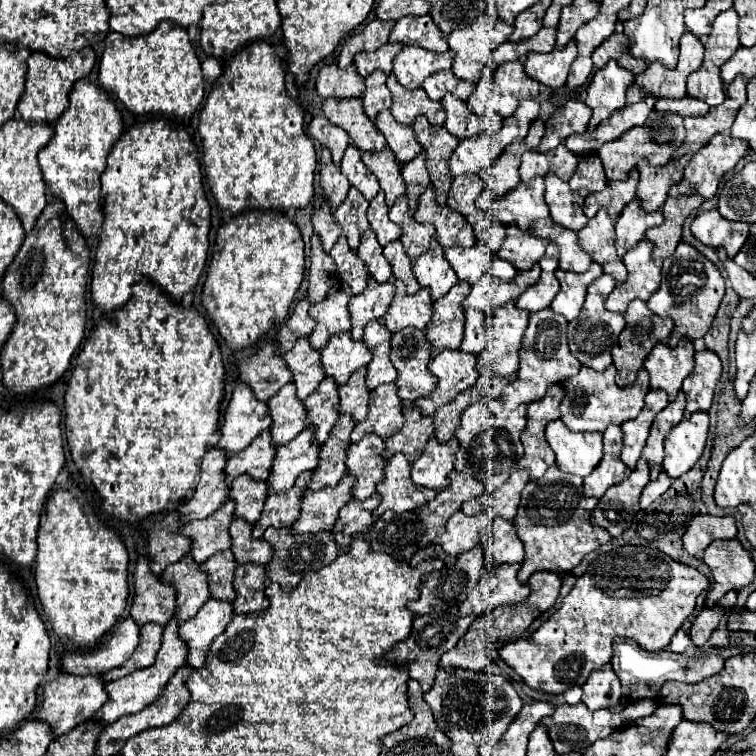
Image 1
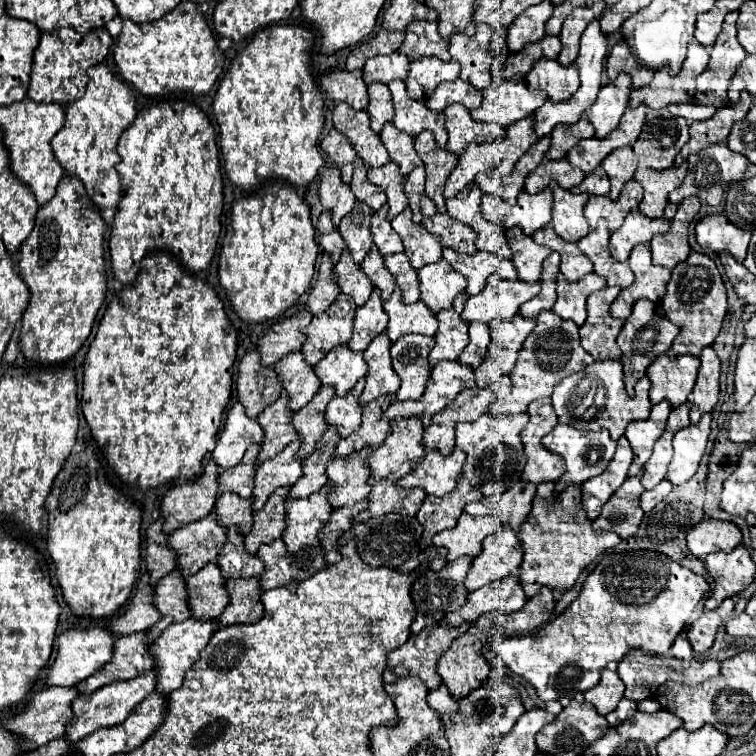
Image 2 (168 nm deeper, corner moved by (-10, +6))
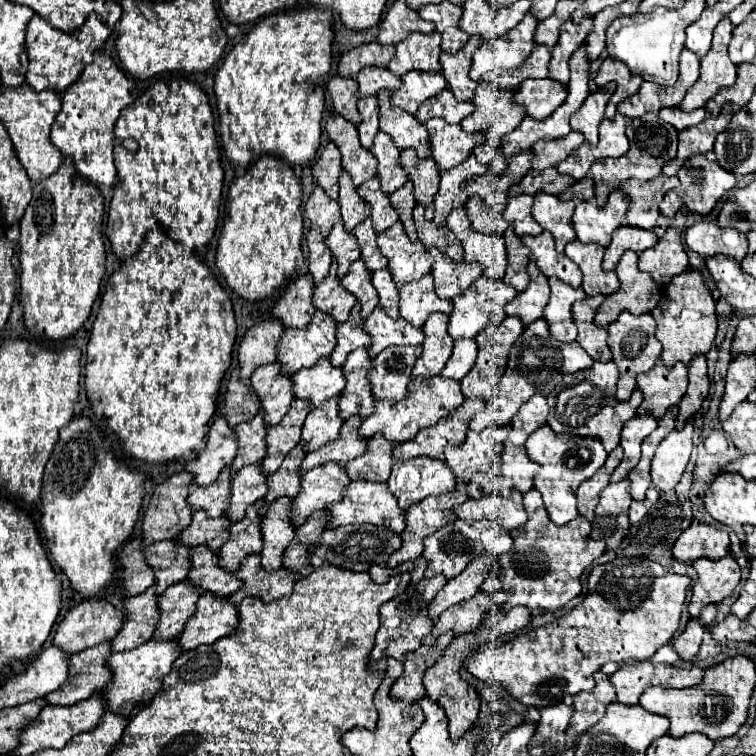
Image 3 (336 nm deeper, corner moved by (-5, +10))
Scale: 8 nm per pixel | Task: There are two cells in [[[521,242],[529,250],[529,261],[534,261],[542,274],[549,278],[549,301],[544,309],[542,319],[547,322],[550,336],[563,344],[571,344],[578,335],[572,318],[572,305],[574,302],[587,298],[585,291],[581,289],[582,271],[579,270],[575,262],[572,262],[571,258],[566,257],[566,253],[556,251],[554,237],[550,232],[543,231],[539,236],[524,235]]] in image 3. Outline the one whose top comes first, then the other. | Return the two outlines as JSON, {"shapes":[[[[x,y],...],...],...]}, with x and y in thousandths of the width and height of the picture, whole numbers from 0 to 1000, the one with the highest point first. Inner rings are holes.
{"shapes":[[[[718,306],[713,312],[693,311],[689,320],[700,331],[700,345],[706,345],[722,368],[734,366],[758,381],[769,380],[770,358],[749,335],[735,332],[728,307]]],[[[728,366],[725,370],[728,381],[726,398],[720,409],[717,422],[724,426],[728,444],[745,452],[755,455],[765,443],[765,437],[757,421],[757,403],[759,399],[776,394],[772,384],[749,377],[738,368]]]]}

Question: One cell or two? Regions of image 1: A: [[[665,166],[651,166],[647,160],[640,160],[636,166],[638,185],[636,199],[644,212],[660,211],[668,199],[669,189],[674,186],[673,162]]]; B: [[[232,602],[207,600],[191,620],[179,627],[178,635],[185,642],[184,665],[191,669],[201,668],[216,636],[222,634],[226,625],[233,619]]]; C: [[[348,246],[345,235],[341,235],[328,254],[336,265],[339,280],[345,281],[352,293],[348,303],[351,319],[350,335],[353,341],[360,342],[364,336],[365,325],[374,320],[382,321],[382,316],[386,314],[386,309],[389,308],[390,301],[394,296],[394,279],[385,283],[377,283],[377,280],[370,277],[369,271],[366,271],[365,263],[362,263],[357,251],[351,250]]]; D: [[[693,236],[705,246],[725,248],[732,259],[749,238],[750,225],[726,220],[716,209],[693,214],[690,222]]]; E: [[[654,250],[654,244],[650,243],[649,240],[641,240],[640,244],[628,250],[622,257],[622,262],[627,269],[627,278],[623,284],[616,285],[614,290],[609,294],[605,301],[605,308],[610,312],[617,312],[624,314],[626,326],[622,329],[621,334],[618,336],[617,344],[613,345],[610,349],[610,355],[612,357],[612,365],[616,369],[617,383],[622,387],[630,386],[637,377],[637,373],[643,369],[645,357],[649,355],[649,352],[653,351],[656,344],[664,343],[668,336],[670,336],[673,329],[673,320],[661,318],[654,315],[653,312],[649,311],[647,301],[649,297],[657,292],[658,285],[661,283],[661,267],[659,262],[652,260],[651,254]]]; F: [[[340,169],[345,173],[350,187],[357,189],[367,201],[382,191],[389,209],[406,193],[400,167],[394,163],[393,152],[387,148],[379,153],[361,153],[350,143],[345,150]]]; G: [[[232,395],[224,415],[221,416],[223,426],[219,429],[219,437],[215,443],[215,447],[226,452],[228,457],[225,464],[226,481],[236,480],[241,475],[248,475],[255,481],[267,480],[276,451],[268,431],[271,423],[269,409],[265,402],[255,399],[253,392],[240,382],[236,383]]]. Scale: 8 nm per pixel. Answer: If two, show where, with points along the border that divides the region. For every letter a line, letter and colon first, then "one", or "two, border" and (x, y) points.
A: one
B: one
C: two, border (370, 277), (363, 291), (352, 295)
D: one
E: two, border (646, 303), (641, 299), (634, 299), (627, 306), (624, 313)
F: two, border (361, 153), (361, 162), (377, 181), (377, 186), (380, 190)
G: two, border (267, 431), (263, 430), (243, 450), (237, 451), (228, 457)

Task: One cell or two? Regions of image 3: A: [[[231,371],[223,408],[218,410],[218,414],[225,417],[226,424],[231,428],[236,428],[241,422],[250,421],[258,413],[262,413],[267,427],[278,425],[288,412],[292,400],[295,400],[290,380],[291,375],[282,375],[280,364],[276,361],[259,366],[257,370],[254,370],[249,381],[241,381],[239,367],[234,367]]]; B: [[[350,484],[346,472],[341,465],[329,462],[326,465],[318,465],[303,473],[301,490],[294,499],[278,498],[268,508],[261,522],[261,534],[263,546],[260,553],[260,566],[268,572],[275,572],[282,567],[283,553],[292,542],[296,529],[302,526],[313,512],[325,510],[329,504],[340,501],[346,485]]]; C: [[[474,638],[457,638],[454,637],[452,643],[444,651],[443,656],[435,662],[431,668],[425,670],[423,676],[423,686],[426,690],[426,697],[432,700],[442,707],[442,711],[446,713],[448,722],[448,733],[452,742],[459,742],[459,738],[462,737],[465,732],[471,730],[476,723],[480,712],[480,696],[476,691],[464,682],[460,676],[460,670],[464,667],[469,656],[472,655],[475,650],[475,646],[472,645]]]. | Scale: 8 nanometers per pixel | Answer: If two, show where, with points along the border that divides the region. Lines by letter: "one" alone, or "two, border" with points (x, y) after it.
A: two, border (249, 381), (249, 388), (259, 404), (259, 412)
B: two, border (292, 499), (288, 517), (289, 522), (295, 529)
C: one

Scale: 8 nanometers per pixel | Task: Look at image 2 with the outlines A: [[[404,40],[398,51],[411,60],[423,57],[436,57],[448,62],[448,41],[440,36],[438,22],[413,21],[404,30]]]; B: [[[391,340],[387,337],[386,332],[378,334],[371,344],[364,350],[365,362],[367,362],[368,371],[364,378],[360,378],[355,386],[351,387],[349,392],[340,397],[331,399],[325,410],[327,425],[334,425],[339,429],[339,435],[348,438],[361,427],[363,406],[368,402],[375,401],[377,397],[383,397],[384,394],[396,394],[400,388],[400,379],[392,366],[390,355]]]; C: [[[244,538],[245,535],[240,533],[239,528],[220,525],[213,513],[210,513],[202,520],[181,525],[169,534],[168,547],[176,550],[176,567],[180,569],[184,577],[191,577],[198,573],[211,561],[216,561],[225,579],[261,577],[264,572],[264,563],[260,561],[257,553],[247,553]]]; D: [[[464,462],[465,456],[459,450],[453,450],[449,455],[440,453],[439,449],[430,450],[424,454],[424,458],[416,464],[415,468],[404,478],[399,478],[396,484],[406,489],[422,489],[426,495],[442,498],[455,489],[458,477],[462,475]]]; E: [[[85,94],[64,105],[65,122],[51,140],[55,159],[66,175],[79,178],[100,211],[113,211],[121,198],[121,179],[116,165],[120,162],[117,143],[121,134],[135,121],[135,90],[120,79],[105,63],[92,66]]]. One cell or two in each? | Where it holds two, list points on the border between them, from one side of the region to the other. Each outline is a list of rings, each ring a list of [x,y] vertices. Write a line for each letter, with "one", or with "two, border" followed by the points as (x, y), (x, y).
A: one
B: two, border (364, 377), (362, 392), (358, 397), (359, 403), (362, 406)
C: two, border (229, 528), (226, 533), (226, 540), (215, 556), (216, 560)
D: one
E: one

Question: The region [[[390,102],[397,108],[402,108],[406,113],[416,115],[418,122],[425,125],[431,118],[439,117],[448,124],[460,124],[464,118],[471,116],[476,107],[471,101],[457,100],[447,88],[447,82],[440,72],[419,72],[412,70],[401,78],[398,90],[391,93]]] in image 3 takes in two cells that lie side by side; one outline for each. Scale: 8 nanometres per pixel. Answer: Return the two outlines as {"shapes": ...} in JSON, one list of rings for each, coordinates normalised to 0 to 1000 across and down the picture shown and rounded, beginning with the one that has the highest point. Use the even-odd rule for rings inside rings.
{"shapes":[[[[545,93],[530,103],[526,119],[517,123],[516,135],[537,149],[550,152],[560,135],[583,124],[591,108],[582,95],[554,95]]],[[[594,116],[586,119],[583,124],[560,135],[550,148],[553,161],[562,165],[570,156],[581,155],[593,164],[608,164],[614,156],[623,153],[630,147],[627,136],[623,134],[611,135],[604,132]]]]}

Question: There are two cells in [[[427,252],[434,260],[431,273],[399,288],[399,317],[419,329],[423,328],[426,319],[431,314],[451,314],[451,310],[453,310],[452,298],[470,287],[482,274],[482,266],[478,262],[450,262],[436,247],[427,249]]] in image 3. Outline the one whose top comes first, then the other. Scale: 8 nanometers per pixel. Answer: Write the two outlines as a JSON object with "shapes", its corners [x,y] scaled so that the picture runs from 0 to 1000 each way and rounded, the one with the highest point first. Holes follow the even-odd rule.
{"shapes":[[[[577,327],[565,329],[565,333],[574,344],[570,354],[574,386],[585,397],[597,398],[638,362],[638,352],[632,347],[595,347]]],[[[570,361],[528,381],[528,419],[534,421],[548,434],[558,435],[570,415],[594,417],[597,410],[599,410],[598,398],[585,397],[574,386]]]]}

